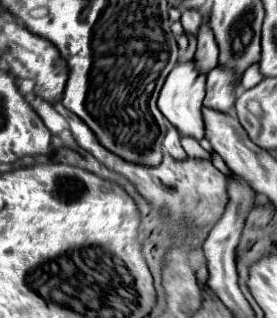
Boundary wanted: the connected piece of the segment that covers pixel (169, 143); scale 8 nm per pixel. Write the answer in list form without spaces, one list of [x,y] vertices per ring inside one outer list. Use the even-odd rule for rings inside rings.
[[[168,125],[168,129],[166,129],[162,147],[164,147],[164,151],[170,153],[174,159],[184,159],[184,157],[186,157],[184,149],[182,149],[182,145],[180,145],[180,133],[176,133],[176,129],[172,129],[172,125]]]

